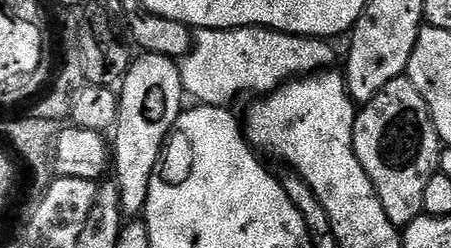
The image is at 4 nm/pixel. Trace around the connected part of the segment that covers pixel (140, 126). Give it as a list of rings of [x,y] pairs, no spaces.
[[[155,53],[135,56],[120,82],[118,123],[112,130],[112,173],[118,183],[123,214],[138,215],[145,210],[150,178],[155,176],[162,146],[183,108],[184,90],[175,58]]]

